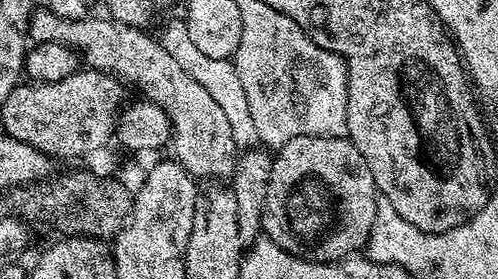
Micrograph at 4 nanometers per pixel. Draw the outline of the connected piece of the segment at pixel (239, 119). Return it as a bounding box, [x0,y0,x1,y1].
[160,18,258,149]

